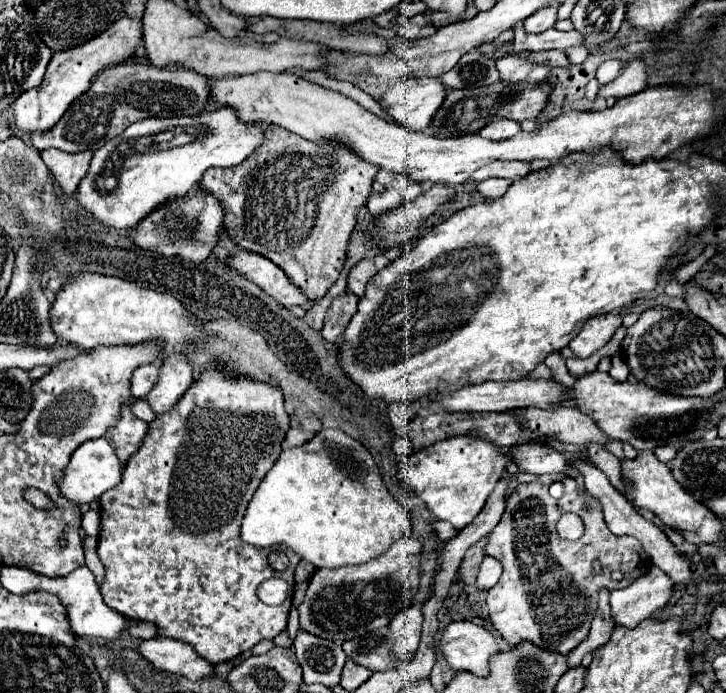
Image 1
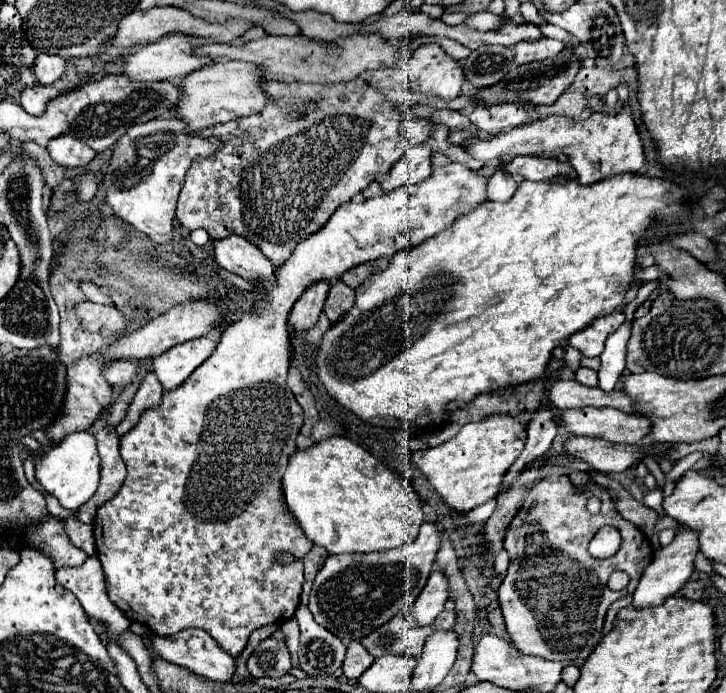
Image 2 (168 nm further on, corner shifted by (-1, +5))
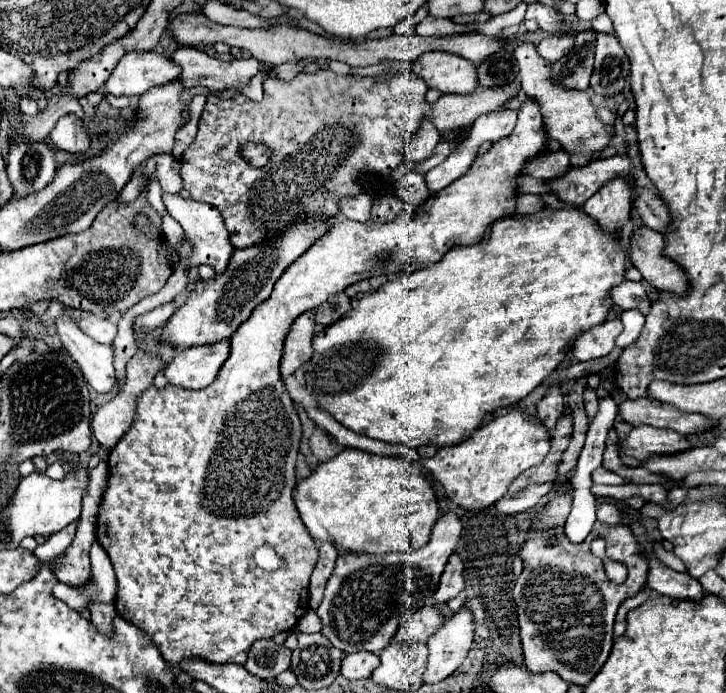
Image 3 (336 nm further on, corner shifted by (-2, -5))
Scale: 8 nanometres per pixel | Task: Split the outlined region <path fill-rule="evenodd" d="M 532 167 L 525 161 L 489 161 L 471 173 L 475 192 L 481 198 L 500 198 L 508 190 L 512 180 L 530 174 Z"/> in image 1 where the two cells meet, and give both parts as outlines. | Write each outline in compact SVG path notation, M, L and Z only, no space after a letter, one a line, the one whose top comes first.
M489 161L480 169L471 173L471 180L475 182L475 186L487 180L487 178L516 178L525 177L530 174L532 167L525 161Z
M487 178L487 180L479 183L474 187L475 192L481 192L481 198L500 198L508 190L511 185L510 178Z

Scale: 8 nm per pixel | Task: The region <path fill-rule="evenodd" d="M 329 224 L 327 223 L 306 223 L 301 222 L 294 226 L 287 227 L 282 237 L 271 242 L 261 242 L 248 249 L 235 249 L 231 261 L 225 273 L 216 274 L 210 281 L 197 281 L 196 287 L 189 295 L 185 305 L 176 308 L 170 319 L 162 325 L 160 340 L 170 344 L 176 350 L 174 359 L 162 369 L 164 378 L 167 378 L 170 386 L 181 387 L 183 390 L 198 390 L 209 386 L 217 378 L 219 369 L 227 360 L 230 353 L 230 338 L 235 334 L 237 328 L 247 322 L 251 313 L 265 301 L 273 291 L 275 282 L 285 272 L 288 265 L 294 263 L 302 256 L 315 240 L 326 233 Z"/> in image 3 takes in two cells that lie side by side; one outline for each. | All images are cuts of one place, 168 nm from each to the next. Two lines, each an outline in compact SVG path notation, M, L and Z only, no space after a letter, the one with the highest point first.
M301 222L287 227L282 237L261 242L248 249L235 249L225 273L216 274L210 281L197 281L185 305L176 308L170 319L162 325L160 340L170 344L176 352L189 347L210 345L230 340L237 328L247 322L251 313L273 291L275 282L288 265L302 256L315 240L326 233L327 223Z
M228 339L189 347L176 352L174 359L161 372L170 386L181 387L183 390L204 389L215 381L229 353Z

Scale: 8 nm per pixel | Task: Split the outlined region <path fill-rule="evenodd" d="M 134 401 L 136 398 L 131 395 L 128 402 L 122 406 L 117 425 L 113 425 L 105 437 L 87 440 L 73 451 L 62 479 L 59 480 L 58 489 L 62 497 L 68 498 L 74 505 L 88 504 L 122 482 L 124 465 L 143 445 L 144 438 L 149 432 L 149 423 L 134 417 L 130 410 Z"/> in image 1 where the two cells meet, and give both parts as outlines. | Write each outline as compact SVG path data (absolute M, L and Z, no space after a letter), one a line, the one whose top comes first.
M131 395L128 402L122 406L117 425L113 425L105 434L105 438L115 445L116 454L123 465L126 465L128 458L143 445L144 438L149 432L149 423L134 417L130 410L134 401L136 398Z
M102 437L87 440L84 444L78 446L77 450L73 451L69 464L66 465L63 471L62 479L59 480L59 493L62 497L68 498L74 505L88 504L101 497L101 494L104 494L104 492L107 492L110 488L118 486L120 482L122 482L123 469L124 465L116 454L115 445L112 444L109 439Z

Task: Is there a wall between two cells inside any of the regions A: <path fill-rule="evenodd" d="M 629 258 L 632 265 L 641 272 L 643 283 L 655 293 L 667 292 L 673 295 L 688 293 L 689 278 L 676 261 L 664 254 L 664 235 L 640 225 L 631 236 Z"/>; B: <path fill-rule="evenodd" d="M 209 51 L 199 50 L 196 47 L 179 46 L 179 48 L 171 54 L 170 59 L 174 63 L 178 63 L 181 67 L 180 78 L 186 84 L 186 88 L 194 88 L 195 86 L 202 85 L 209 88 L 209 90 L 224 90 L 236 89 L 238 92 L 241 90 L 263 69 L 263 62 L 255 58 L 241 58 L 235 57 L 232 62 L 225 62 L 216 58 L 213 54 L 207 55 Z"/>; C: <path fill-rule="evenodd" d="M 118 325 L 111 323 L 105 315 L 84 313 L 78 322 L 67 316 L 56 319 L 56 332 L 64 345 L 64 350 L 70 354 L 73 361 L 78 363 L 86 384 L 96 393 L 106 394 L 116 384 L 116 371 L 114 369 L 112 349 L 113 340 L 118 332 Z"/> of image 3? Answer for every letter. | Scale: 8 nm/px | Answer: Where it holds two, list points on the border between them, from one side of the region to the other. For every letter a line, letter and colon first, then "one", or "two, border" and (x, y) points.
A: one
B: one
C: two, border (77, 322), (76, 324), (93, 339), (111, 345)

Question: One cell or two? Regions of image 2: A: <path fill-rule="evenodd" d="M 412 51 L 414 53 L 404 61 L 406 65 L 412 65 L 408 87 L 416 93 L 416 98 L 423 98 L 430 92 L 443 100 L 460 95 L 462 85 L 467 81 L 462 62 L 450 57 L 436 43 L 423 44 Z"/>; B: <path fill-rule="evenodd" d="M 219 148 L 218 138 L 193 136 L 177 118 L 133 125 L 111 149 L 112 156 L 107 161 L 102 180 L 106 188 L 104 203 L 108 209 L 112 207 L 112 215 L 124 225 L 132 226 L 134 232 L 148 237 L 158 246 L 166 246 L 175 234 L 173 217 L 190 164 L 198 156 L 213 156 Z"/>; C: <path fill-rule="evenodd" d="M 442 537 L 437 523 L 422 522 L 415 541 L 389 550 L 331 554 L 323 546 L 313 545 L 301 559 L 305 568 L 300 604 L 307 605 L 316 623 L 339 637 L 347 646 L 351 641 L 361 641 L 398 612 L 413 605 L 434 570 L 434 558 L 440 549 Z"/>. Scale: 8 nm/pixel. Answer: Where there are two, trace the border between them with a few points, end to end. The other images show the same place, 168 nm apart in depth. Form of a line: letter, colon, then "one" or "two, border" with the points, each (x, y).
A: one
B: one
C: two, border (331, 554), (325, 559), (313, 579), (307, 606)

